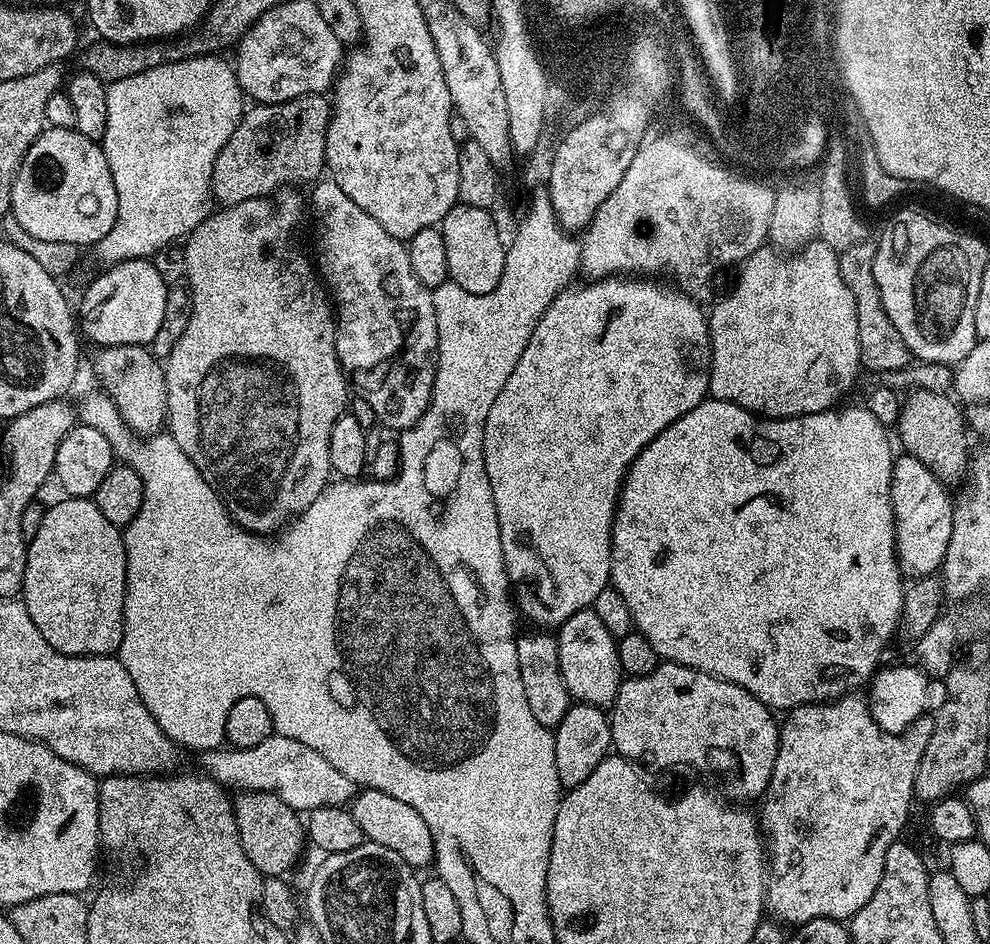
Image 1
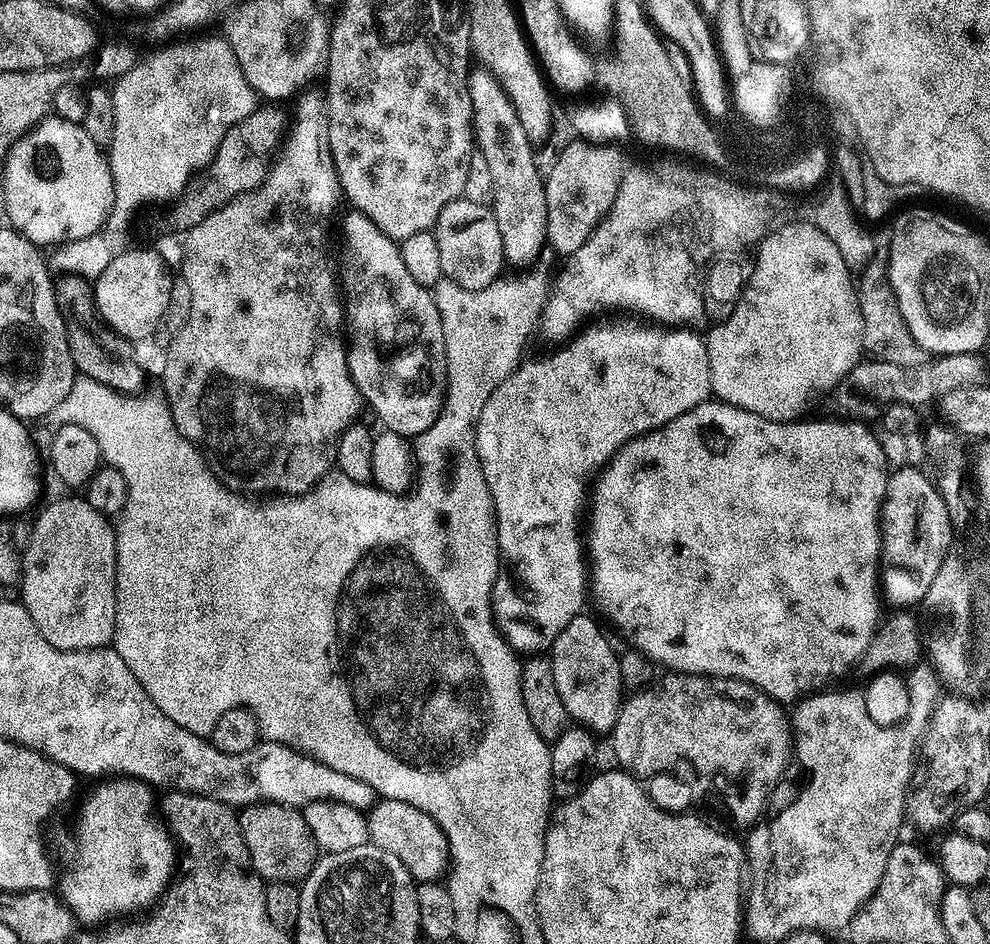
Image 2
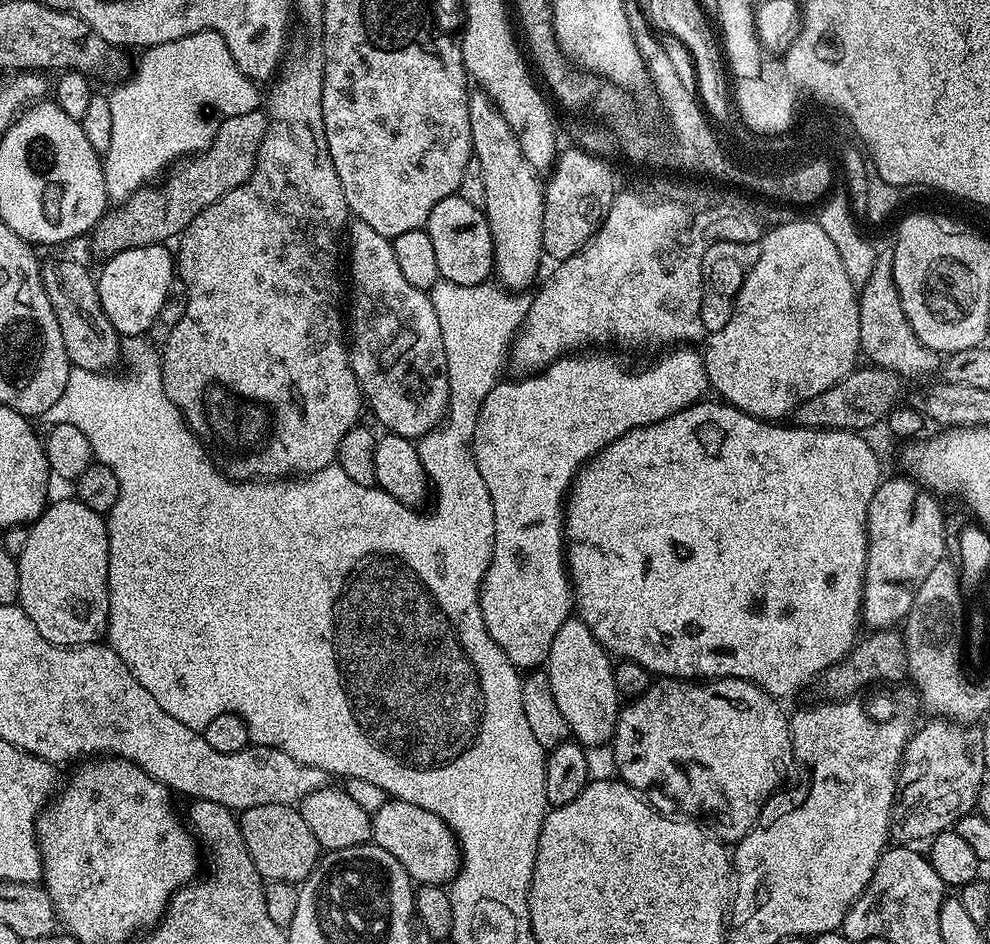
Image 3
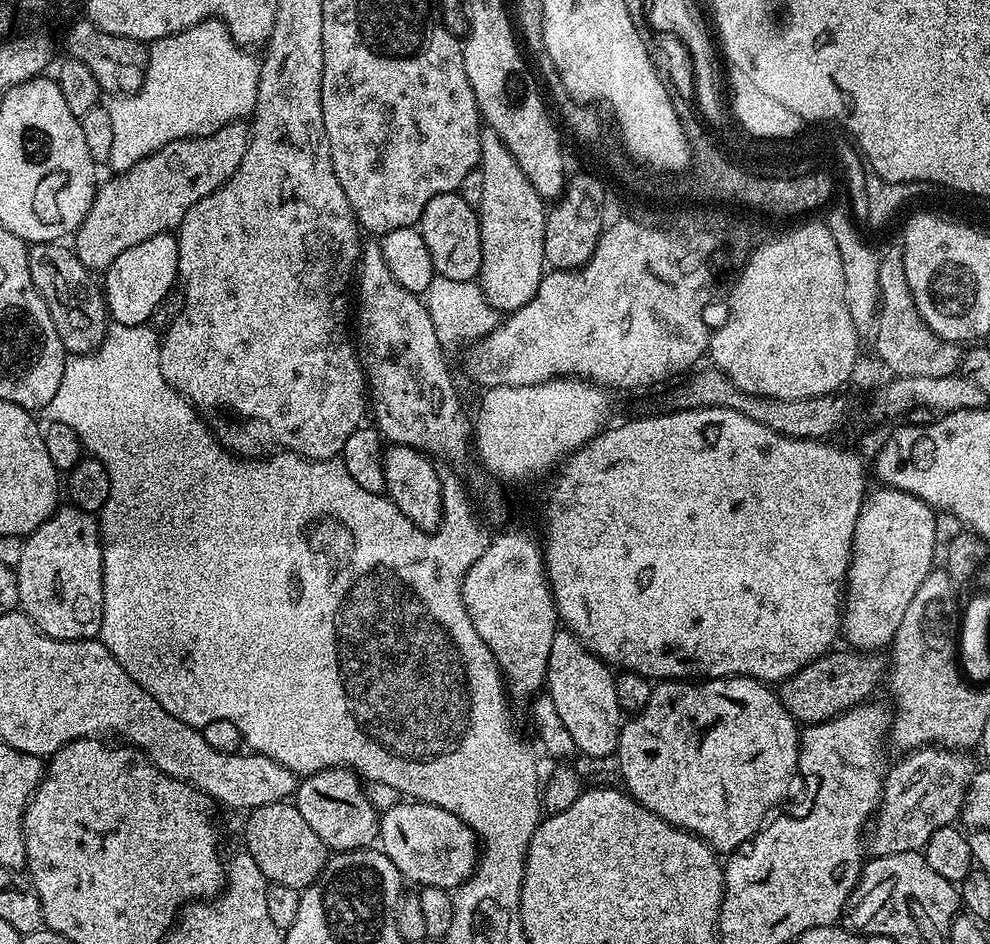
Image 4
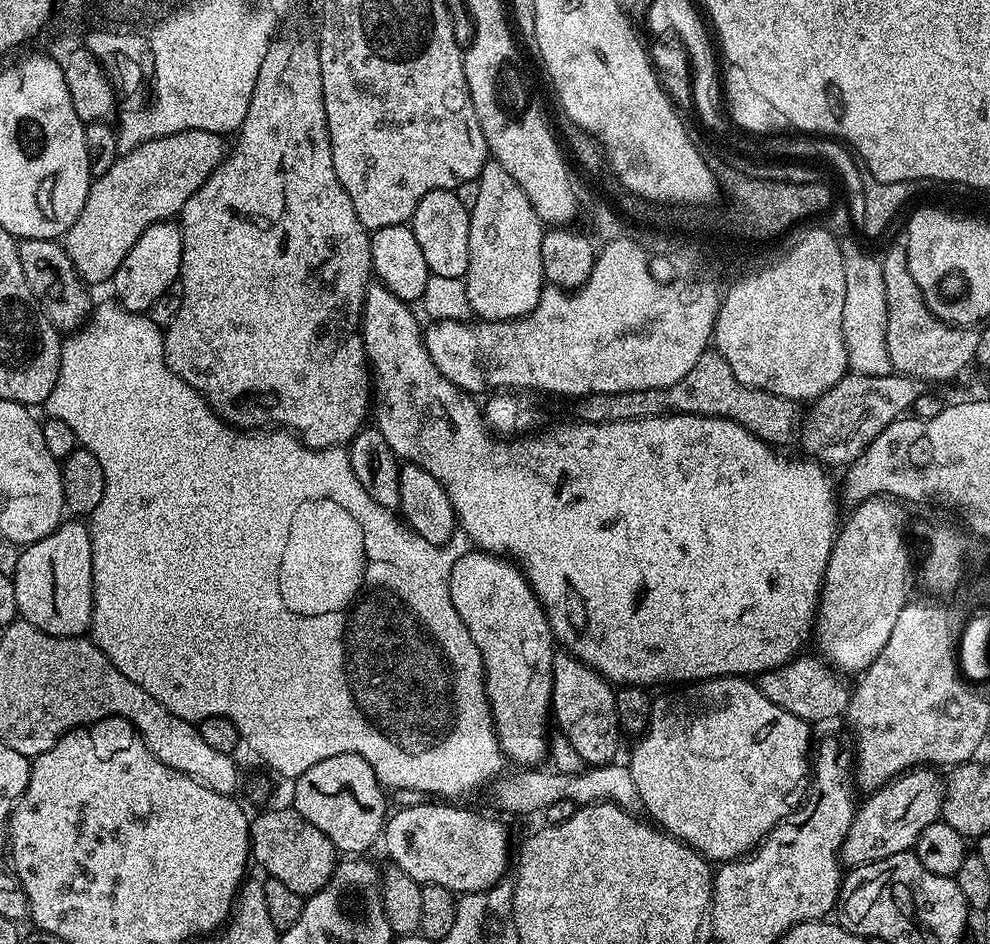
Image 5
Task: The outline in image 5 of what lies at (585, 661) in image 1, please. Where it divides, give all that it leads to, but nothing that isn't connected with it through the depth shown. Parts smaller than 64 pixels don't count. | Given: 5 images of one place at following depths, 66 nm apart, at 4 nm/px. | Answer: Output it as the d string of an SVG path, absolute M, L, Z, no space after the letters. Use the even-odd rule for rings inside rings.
M560 650L552 660L552 706L551 715L554 717L559 731L578 750L578 758L585 765L595 766L611 764L617 759L616 751L620 748L622 733L618 714L616 713L616 692L613 685L597 674L593 668L586 666L582 661L576 660L569 652Z

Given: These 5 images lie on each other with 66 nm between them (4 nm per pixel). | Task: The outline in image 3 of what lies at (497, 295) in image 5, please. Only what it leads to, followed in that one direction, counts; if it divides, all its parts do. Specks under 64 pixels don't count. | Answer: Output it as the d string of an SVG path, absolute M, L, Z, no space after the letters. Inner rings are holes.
M476 90L468 101L472 151L484 169L485 198L482 205L488 215L492 241L494 242L494 276L509 290L524 290L540 268L540 256L544 252L542 242L542 210L544 188L537 169L522 154L515 130L488 97L487 92Z

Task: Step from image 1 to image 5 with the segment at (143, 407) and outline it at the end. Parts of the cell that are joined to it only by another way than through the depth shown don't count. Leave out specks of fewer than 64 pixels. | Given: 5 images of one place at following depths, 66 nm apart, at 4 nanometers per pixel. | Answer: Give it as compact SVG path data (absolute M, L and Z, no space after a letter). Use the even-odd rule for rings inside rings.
M30 238L20 240L20 261L22 274L26 274L26 286L30 286L33 298L38 301L44 317L50 321L61 334L79 332L88 322L94 307L94 300L88 297L89 285L80 279L70 254L66 254L59 239L43 240Z

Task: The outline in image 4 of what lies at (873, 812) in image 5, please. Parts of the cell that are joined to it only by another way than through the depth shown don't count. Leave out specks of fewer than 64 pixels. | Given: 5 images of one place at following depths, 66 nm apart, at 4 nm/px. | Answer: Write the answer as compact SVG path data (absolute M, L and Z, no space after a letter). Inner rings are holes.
M943 746L918 748L901 755L896 765L887 769L880 807L870 824L866 848L872 856L920 852L930 842L934 830L955 825L964 799L972 784L974 767L971 755Z

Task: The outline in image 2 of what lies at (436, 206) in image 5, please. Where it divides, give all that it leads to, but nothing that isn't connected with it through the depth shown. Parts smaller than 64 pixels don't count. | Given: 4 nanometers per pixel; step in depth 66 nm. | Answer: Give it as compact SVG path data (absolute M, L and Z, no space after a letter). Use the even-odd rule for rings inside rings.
M463 198L450 202L438 214L434 231L438 254L442 254L443 279L458 282L462 290L482 290L505 271L502 230L498 230L498 218L489 205Z

